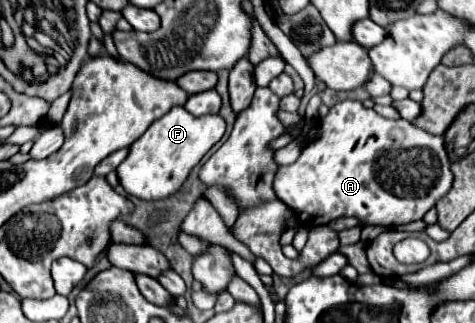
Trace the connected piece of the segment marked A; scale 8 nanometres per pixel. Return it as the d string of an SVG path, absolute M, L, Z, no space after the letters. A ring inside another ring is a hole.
M343 100L319 120L317 140L303 148L299 160L291 166L279 168L279 174L275 174L273 180L273 190L281 202L295 210L295 216L303 226L323 226L341 216L353 216L363 224L401 226L421 220L435 202L449 192L453 184L449 164L451 160L443 136L429 134L405 118L383 118L357 100Z

